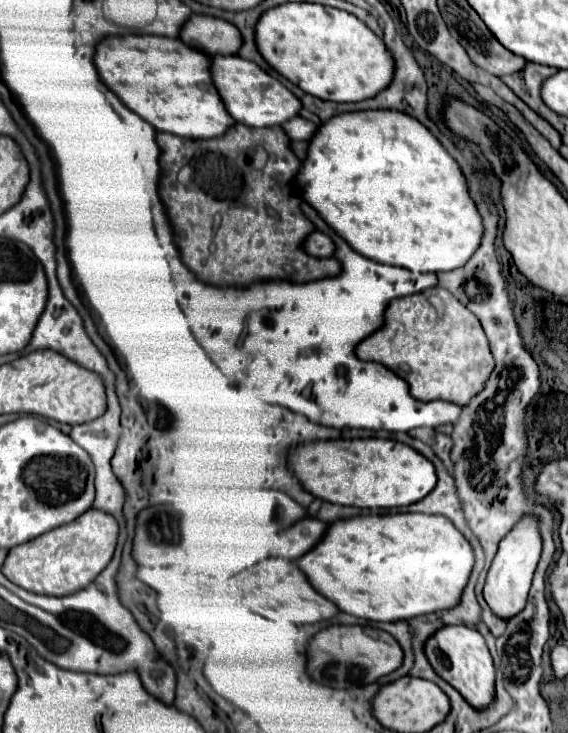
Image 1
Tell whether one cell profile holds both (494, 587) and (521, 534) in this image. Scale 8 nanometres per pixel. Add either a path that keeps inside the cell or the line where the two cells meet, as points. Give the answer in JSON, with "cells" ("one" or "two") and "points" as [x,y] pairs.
{"cells":"one","points":[[496,588]]}

